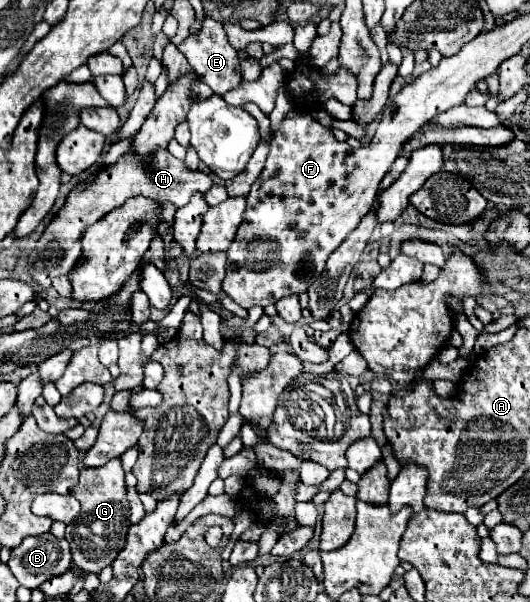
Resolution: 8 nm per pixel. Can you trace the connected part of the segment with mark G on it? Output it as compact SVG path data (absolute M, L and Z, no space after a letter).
M115 457L105 467L89 469L83 467L77 485L71 489L71 495L81 503L79 519L67 525L65 539L71 545L73 563L87 573L99 573L107 565L111 565L117 553L125 547L129 521L129 503L127 503L127 487L125 487L125 471L121 459Z

